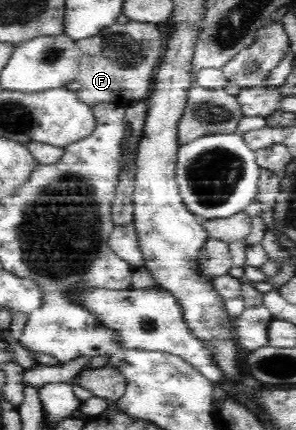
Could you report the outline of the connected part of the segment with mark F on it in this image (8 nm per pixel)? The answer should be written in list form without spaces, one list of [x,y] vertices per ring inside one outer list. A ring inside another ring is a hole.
[[[132,20],[125,25],[116,22],[100,30],[96,36],[76,43],[82,50],[83,59],[78,76],[66,87],[75,92],[79,101],[91,107],[99,102],[113,102],[125,107],[150,95],[156,65],[164,55],[163,37],[155,24]]]

